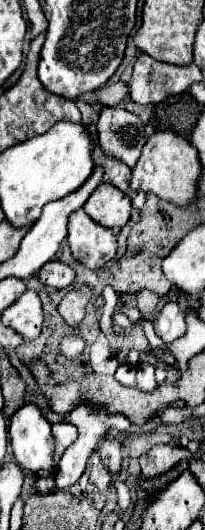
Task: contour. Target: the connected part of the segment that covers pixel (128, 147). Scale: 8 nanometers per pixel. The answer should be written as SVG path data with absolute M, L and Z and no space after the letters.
M104 107L96 127L104 153L134 167L146 143L142 119L122 107Z

